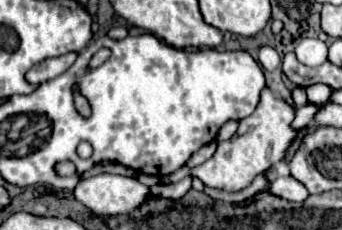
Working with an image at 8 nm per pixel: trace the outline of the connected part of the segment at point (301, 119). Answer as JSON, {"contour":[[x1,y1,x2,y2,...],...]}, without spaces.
{"contour":[[310,102,308,106,300,106,300,108,296,110,296,118,294,118,292,126,294,126,294,128,302,128,302,126,310,124,312,118,316,116,316,110,320,110,320,106,324,106,324,104,312,104,312,102]]}

